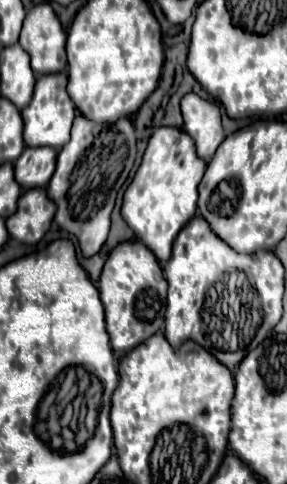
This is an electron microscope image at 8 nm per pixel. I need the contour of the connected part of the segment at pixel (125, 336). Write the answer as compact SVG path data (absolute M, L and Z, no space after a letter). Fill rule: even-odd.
M130 240L118 244L100 275L100 300L106 312L106 330L110 334L110 344L116 352L128 352L142 344L152 334L164 328L164 308L166 308L166 278L152 250L140 240Z

